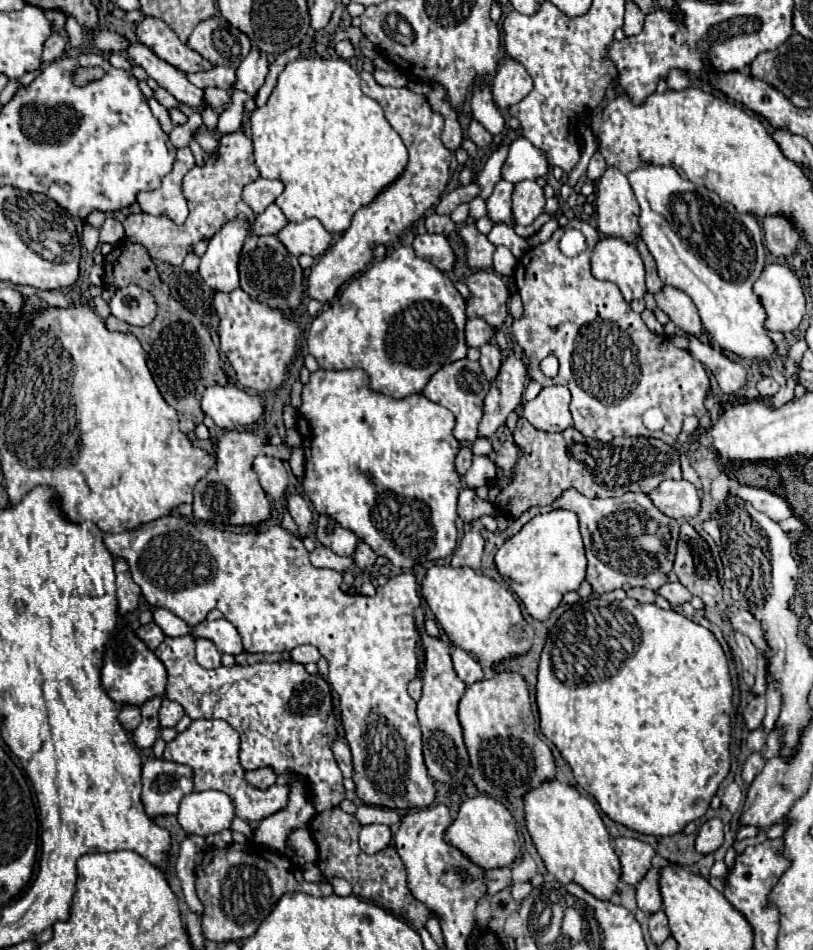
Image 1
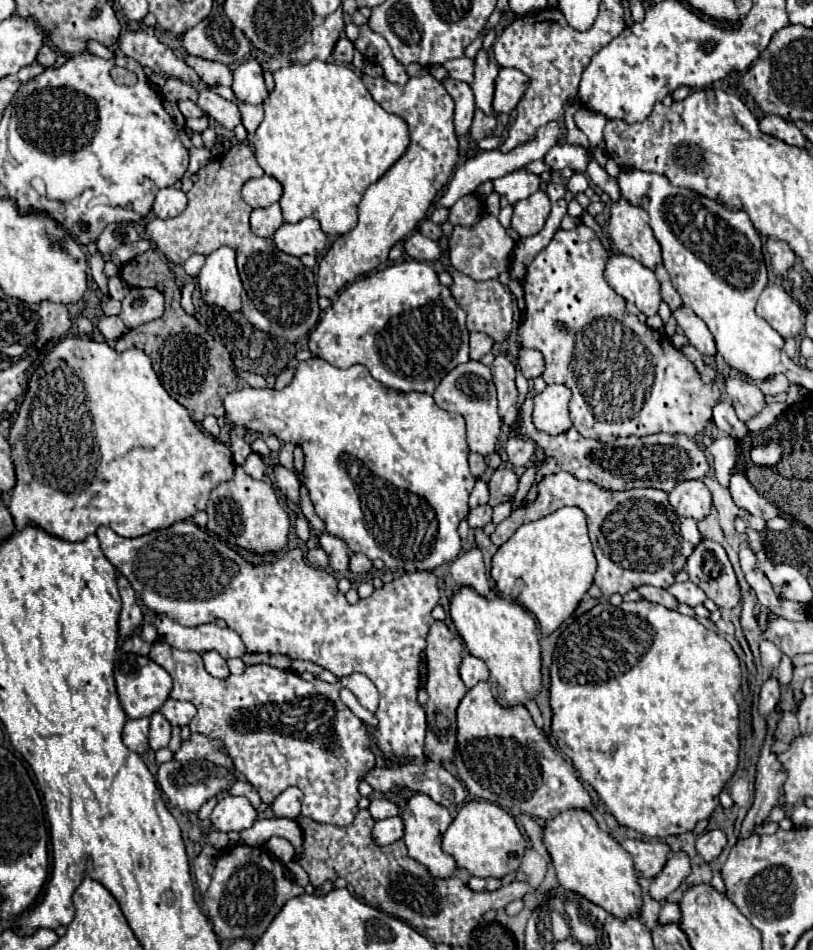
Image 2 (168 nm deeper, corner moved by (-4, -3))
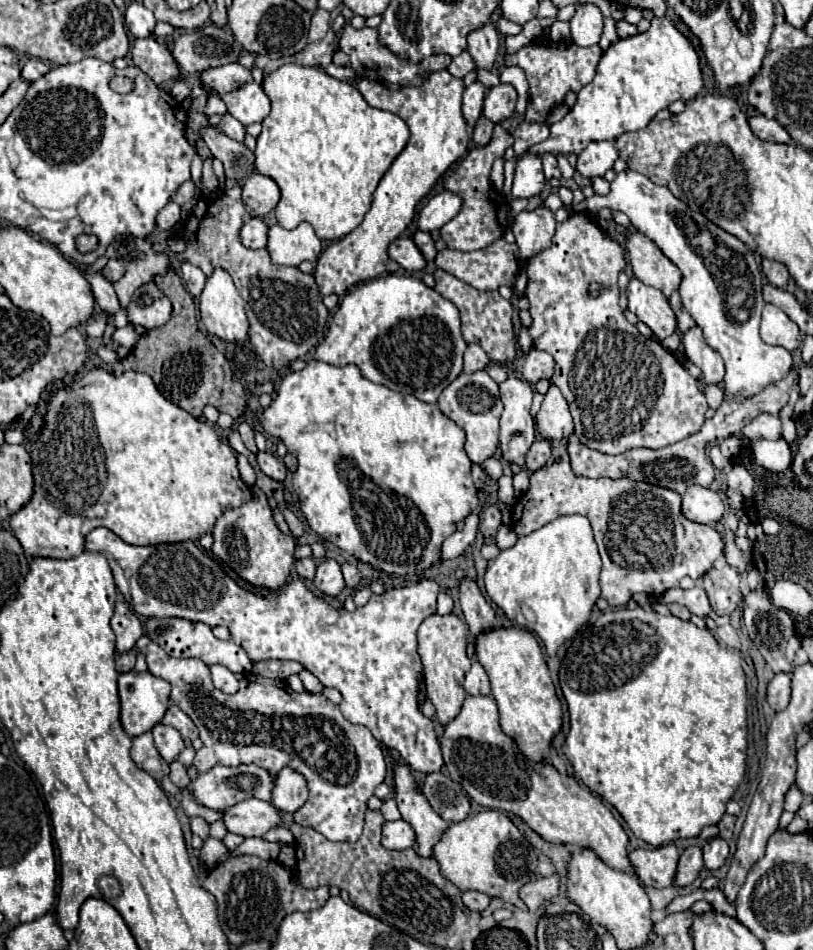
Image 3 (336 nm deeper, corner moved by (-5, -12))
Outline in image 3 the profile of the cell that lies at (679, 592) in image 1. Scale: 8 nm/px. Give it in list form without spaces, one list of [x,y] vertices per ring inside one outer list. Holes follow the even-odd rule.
[[[696,585],[694,589],[670,589],[664,597],[662,597],[662,603],[680,603],[684,607],[688,607],[688,611],[692,615],[698,615],[698,617],[704,617],[708,615],[712,609],[710,609],[710,603],[708,603],[708,597],[706,597],[706,591]]]

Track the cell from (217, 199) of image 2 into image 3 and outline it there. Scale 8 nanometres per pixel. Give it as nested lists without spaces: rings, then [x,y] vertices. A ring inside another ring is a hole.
[[[232,187],[222,199],[202,197],[184,223],[182,237],[186,241],[184,251],[176,253],[180,263],[188,261],[200,267],[206,275],[214,267],[230,271],[234,283],[246,303],[250,317],[250,345],[262,357],[262,361],[274,369],[286,367],[290,361],[304,357],[324,337],[328,309],[322,303],[316,281],[312,275],[304,275],[298,267],[282,267],[270,261],[266,249],[246,249],[238,237],[242,225],[250,219],[250,213],[242,205],[242,189]]]

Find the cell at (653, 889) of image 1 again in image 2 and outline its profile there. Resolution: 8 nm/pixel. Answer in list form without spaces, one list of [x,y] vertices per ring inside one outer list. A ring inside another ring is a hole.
[[[685,852],[671,854],[663,872],[651,882],[651,890],[649,890],[651,898],[659,902],[665,900],[669,894],[673,894],[683,884],[689,872],[691,872],[691,858]]]

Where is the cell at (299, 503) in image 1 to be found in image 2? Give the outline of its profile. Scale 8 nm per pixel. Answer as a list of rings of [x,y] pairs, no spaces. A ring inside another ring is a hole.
[[[281,464],[273,466],[273,476],[275,476],[275,484],[279,486],[279,490],[287,498],[291,498],[293,502],[299,502],[299,480],[297,480],[297,476]]]

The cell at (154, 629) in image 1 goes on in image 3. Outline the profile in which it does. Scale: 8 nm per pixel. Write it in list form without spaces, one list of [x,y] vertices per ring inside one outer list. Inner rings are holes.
[[[136,651],[120,653],[120,655],[116,657],[116,671],[118,671],[118,673],[132,671],[132,669],[134,669],[134,663],[136,663]]]

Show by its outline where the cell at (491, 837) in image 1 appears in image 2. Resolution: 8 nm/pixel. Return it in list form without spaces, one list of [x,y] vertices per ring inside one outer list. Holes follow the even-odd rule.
[[[471,800],[463,804],[451,826],[445,830],[441,848],[455,860],[459,868],[465,868],[471,876],[501,880],[519,868],[527,842],[521,836],[515,820],[503,808],[487,800]]]

